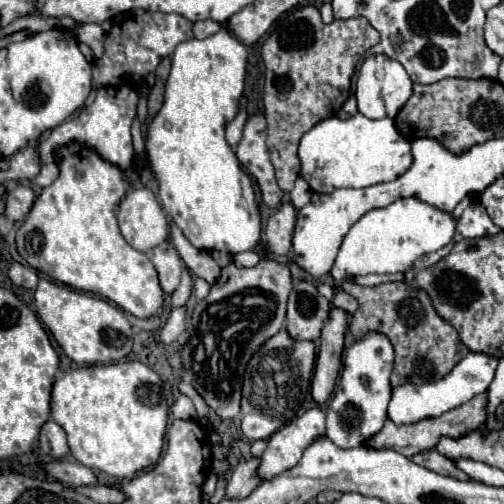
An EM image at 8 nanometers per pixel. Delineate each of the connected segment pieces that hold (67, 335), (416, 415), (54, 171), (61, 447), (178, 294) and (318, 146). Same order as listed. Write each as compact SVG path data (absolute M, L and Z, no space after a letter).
M42 278L34 294L34 304L42 324L50 330L54 340L62 346L64 354L76 364L88 364L88 366L110 364L110 362L122 360L132 350L130 322L126 320L120 308L116 308L114 304L98 296L78 292L64 284L56 284Z
M470 352L466 358L462 358L458 362L458 366L454 366L454 370L444 376L438 382L430 382L430 384L404 384L392 390L392 400L388 406L388 418L394 424L412 424L424 418L436 418L442 416L444 412L458 408L460 404L468 402L470 398L474 398L476 394L482 394L484 390L488 390L494 372L496 372L498 360L490 358L488 354L476 354Z
M54 162L52 164L44 164L42 170L40 170L40 174L34 178L34 182L38 186L50 186L58 178L58 174L60 174L60 170L58 170L58 166Z
M48 420L40 430L40 450L52 460L60 460L68 454L66 432L54 420Z
M188 268L182 270L182 280L180 280L180 286L172 292L172 308L176 306L184 306L188 302L192 294L192 274Z
M362 114L350 118L330 116L318 122L300 140L298 150L302 162L302 178L314 192L330 192L336 188L366 188L380 182L390 182L402 176L412 166L410 142L396 130L394 120L370 120Z

